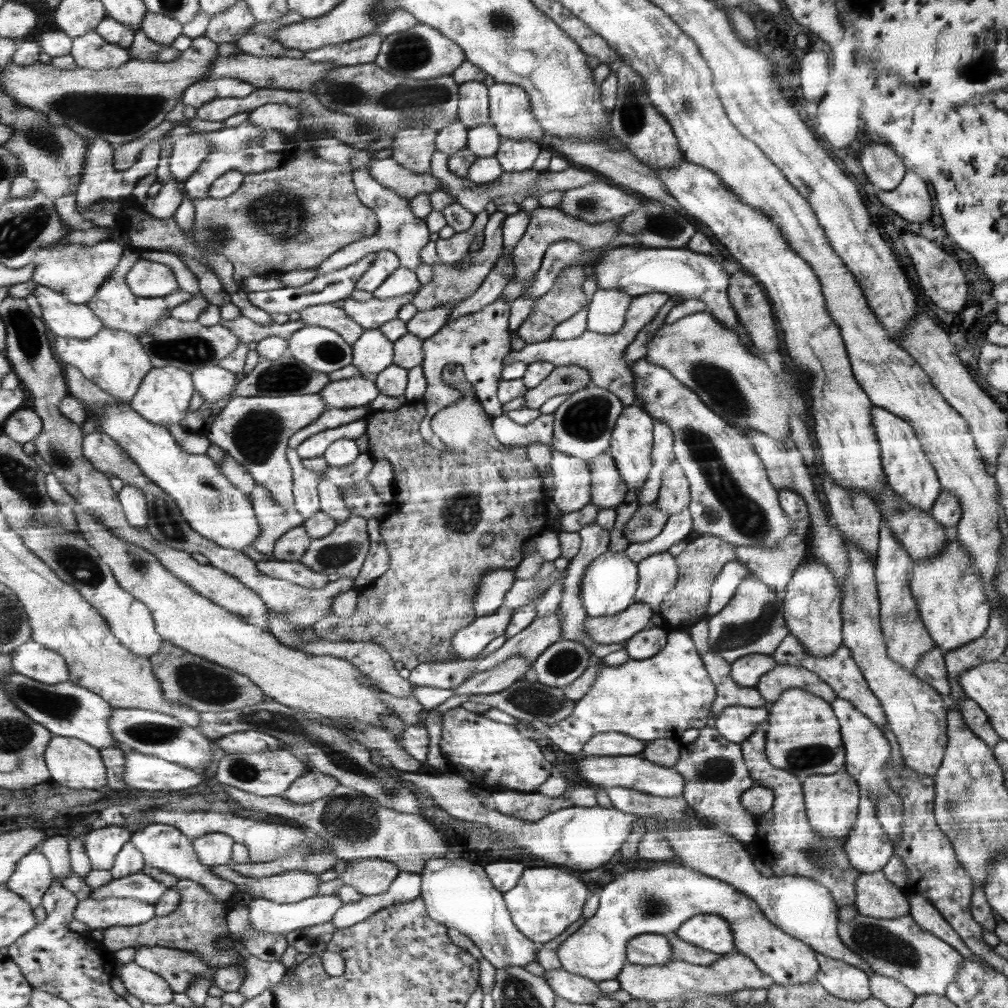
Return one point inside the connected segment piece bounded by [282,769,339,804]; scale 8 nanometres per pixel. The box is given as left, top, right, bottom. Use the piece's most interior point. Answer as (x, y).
(310, 787)

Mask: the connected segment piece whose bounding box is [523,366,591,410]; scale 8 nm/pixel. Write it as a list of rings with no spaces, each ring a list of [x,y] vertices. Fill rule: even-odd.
[[[562,366],[555,368],[540,385],[529,389],[523,394],[524,408],[539,410],[540,406],[549,398],[560,394],[568,394],[583,389],[591,384],[588,369],[578,366]]]

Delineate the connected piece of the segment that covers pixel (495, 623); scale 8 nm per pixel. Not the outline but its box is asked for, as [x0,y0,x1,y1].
[452,606,514,658]

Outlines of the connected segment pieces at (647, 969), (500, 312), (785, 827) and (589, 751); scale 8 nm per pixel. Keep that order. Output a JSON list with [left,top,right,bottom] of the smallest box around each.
[[616,954,775,1001],[418,298,512,450],[741,727,862,907],[585,731,647,756]]

